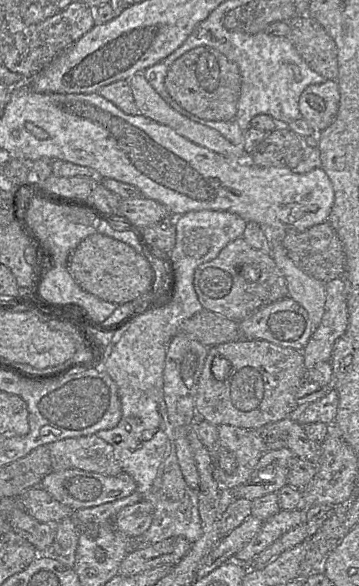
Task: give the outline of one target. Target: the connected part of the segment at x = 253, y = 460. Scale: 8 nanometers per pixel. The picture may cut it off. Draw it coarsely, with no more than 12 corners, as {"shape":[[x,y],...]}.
{"shape":[[225,424],[221,445],[234,454],[228,474],[217,466],[220,487],[249,480],[268,448],[258,430]]}

